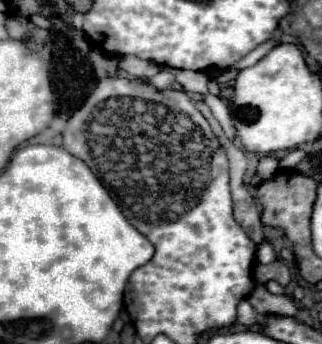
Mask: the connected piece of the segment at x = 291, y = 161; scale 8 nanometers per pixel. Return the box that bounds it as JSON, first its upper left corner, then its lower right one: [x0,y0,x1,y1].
[280,149,304,171]

